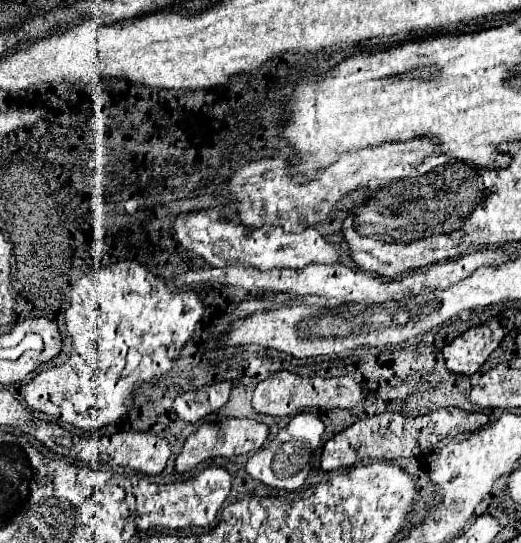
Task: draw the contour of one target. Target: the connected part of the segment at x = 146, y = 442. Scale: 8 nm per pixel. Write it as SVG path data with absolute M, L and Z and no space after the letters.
M123 431L111 437L103 435L103 451L97 461L105 461L111 467L129 467L145 475L159 475L169 455L171 445L163 437Z

